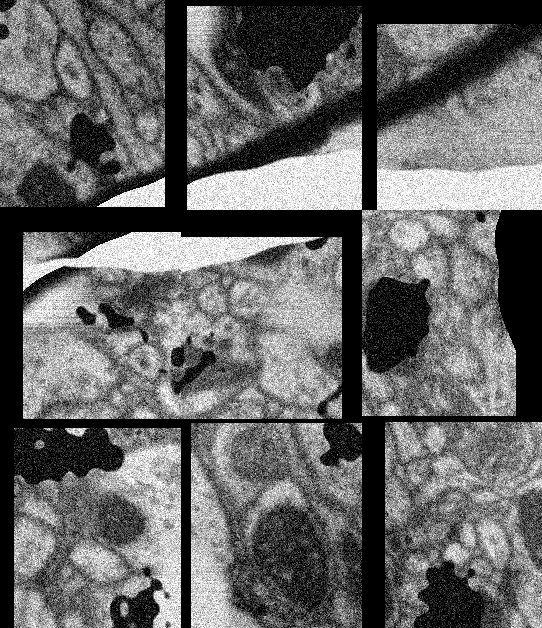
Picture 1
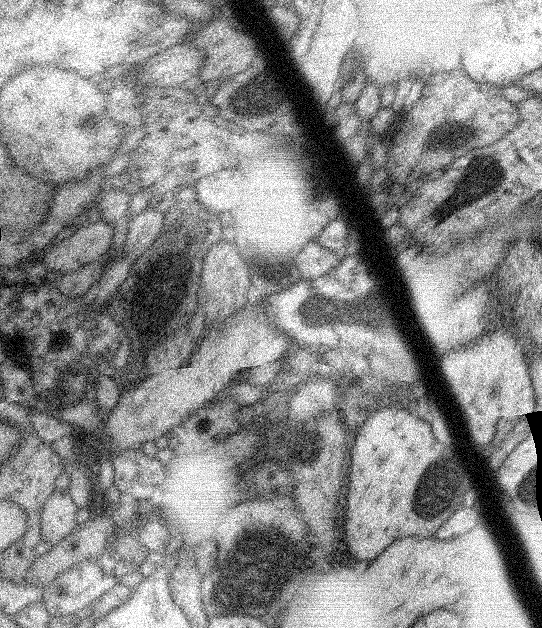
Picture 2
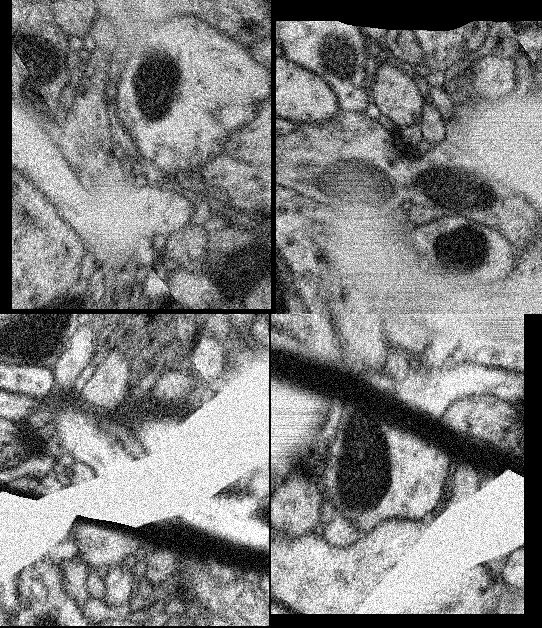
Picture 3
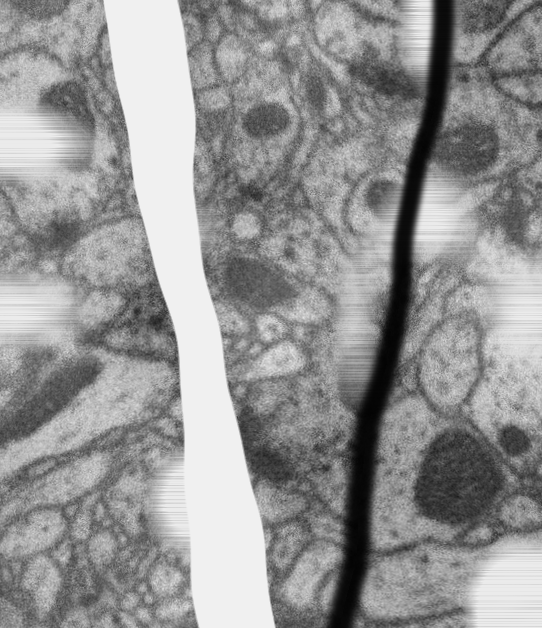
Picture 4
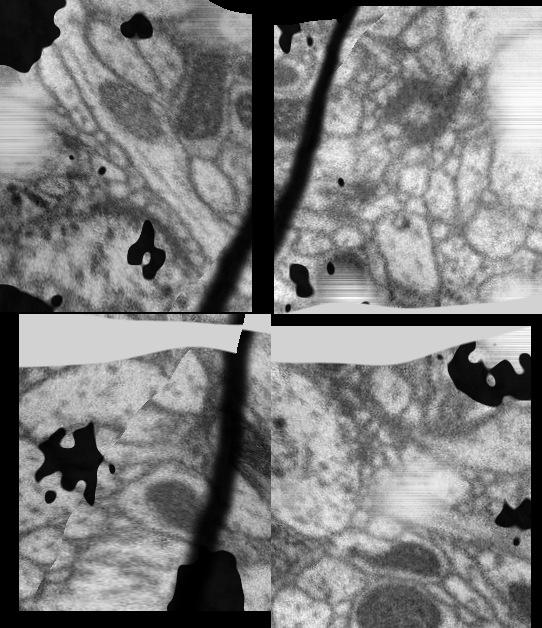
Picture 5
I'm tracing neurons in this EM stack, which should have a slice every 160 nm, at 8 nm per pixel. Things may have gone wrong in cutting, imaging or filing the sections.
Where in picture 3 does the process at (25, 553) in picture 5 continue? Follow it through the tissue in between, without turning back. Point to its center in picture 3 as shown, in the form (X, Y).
(297, 509)

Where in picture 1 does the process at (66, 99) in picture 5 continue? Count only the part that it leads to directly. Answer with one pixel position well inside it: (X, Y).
(73, 74)

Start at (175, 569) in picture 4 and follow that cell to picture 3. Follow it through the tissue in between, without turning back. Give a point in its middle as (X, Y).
(117, 583)

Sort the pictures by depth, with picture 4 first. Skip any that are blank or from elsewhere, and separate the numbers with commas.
4, 3, 2, 1, 5

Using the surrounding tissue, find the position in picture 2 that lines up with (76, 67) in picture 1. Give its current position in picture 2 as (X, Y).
(436, 65)

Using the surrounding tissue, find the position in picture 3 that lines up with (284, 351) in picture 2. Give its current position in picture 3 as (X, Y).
(505, 389)

